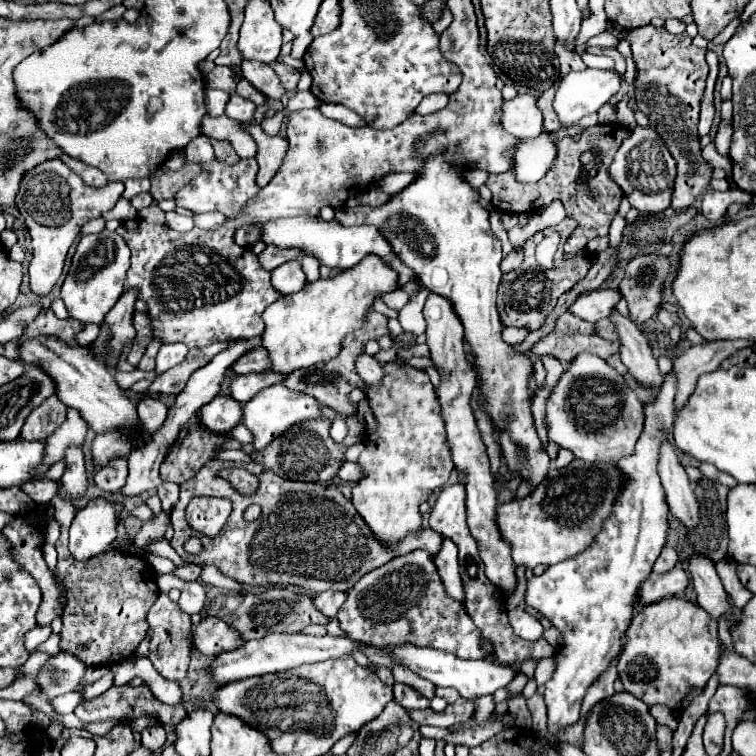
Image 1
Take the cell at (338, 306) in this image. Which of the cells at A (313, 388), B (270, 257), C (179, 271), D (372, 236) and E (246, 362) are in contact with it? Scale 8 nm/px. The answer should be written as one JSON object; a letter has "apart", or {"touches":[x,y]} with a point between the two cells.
{"A":{"touches":[338,352]},"B":{"touches":[285,263]},"C":{"touches":[272,302]},"D":{"touches":[361,259]},"E":{"touches":[268,355]}}

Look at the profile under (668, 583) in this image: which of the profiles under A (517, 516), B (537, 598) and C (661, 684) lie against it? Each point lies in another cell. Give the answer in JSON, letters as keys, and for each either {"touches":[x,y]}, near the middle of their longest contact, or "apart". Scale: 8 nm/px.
{"A":"apart","B":{"touches":[642,583]},"C":{"touches":[658,600]}}

